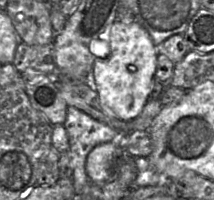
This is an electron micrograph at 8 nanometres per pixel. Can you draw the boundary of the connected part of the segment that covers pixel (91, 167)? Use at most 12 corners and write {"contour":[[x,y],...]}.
{"contour":[[116,142],[95,146],[87,156],[89,181],[108,182],[125,153]]}

